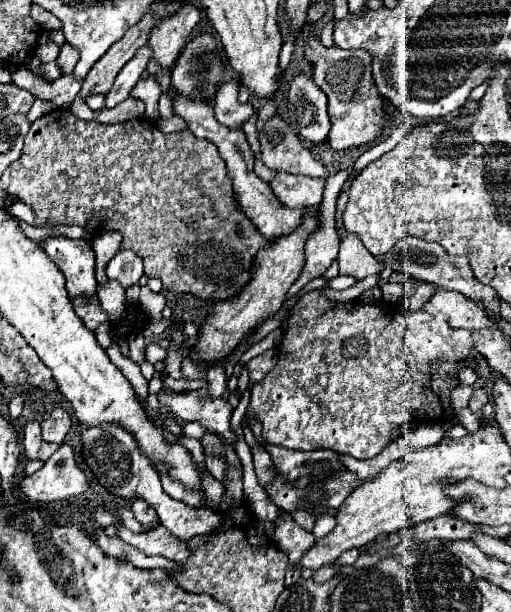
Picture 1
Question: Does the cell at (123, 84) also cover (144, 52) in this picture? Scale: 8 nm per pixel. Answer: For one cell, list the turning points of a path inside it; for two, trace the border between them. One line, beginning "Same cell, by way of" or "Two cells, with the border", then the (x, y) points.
Same cell, by way of (135, 68)

